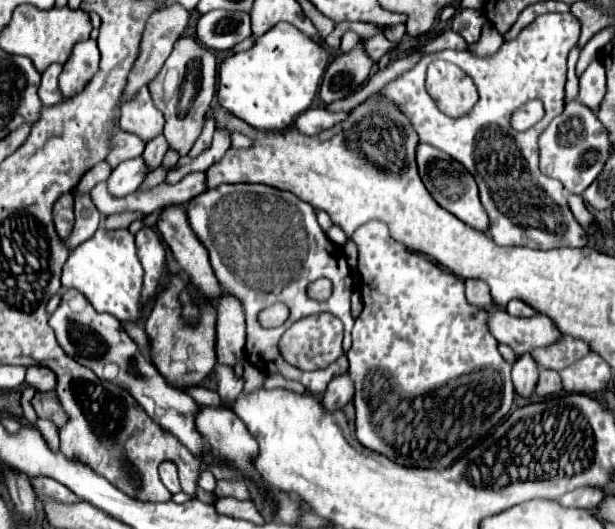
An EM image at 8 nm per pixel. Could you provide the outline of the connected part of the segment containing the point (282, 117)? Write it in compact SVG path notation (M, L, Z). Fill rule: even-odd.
M279 22L259 36L251 50L227 56L221 62L217 102L253 128L271 130L289 126L293 118L311 106L327 62L329 54L321 44L301 34L295 26Z

